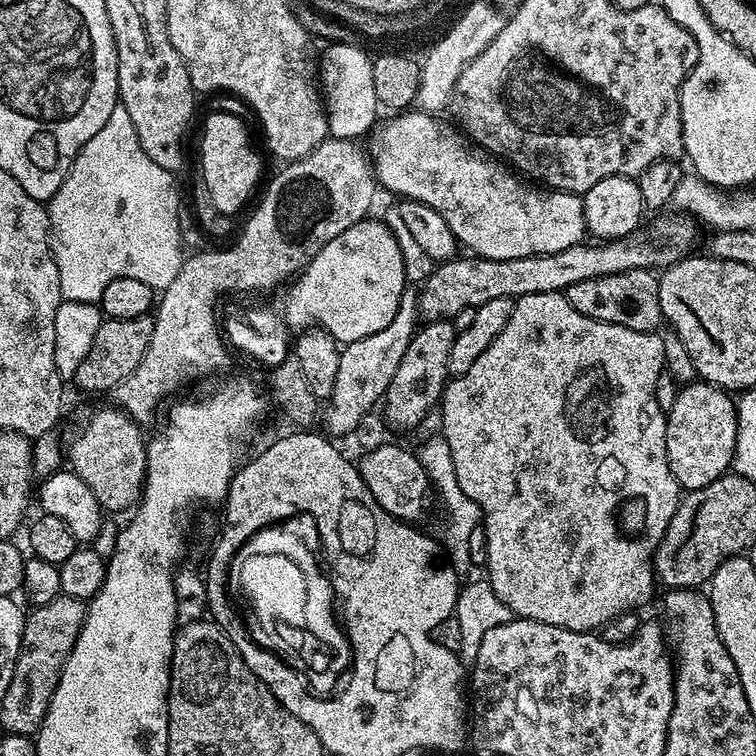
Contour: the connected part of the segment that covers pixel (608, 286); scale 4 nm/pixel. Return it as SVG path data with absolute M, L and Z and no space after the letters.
M647 268L574 282L574 286L564 291L564 297L570 306L574 306L574 310L578 310L578 314L598 322L610 322L614 326L626 326L639 332L656 332L659 324L665 323L660 301L660 282L657 273Z

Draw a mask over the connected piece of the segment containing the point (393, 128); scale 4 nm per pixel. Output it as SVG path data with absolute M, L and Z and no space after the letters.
M404 110L393 116L396 117L385 124L383 121L370 136L370 160L379 187L389 188L405 200L426 202L426 206L438 210L438 214L446 218L450 230L454 230L457 241L469 248L469 253L484 256L487 260L526 258L538 254L558 254L558 250L566 250L585 239L588 227L584 202L577 193L541 190L533 186L497 157L473 146L459 127L451 128L446 121L440 120L444 118L439 115Z

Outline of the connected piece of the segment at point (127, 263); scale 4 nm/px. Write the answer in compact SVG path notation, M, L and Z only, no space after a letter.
M118 102L110 118L106 118L106 126L82 146L74 158L74 166L70 166L70 174L66 174L66 182L58 186L46 204L52 256L58 266L60 294L64 300L96 304L102 298L102 290L106 290L114 278L138 278L138 282L146 282L153 290L163 290L174 282L186 258L179 234L178 212L182 201L176 179L142 150L138 130L134 130L130 114Z

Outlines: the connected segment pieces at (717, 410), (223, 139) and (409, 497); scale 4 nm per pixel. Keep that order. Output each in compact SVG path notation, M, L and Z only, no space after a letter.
M703 382L683 385L674 398L674 406L666 415L666 458L681 489L710 486L710 482L731 469L738 422L736 400L729 393Z
M212 112L204 120L204 133L200 136L200 172L202 183L209 192L214 206L230 217L244 208L244 203L252 196L256 183L260 180L260 156L252 149L252 140L248 137L248 128L232 112Z
M380 444L358 460L358 467L370 494L374 494L374 502L378 502L382 510L386 510L396 519L416 522L416 519L427 510L428 492L430 493L428 472L413 449L411 452L400 444Z

